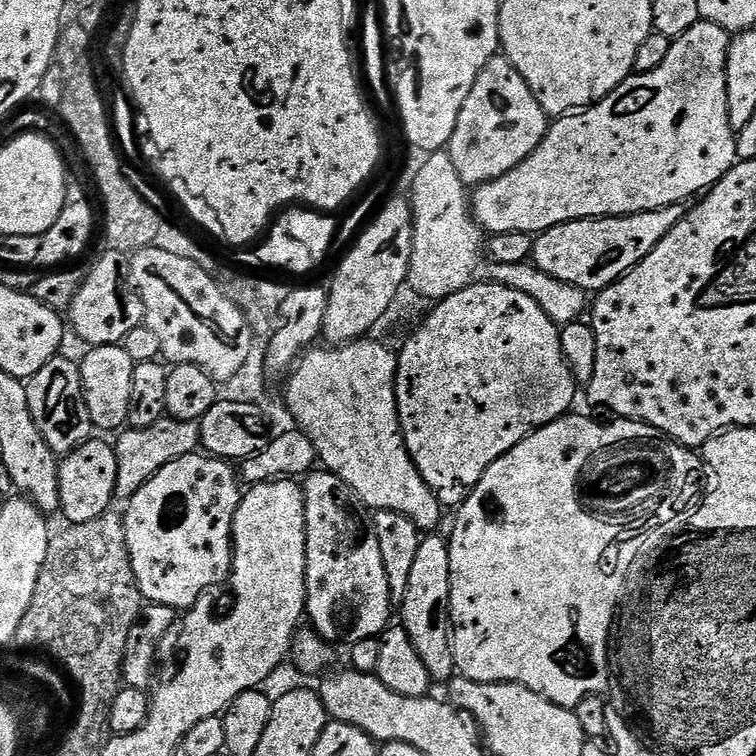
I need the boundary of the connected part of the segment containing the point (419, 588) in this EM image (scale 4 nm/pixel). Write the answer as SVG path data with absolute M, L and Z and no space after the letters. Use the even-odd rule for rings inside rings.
M428 534L423 537L418 546L418 555L414 557L414 566L410 570L410 586L406 586L404 603L399 605L398 616L401 616L402 626L406 634L410 634L410 642L414 642L414 650L426 665L433 681L451 681L457 675L454 654L452 653L452 622L448 607L450 606L450 550L448 540L440 534Z

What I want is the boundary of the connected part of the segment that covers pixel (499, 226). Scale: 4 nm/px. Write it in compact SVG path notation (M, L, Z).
M701 19L694 26L690 26L690 30L686 30L686 34L682 34L672 41L670 54L666 54L666 58L662 62L662 66L658 66L658 70L633 74L622 81L605 100L599 100L590 108L577 110L567 116L553 119L540 145L522 162L518 162L518 166L514 166L514 170L502 174L502 178L494 178L485 184L475 185L470 196L473 218L485 233L494 236L511 232L539 234L550 230L550 226L558 226L571 220L598 218L599 216L629 216L646 210L658 210L674 204L684 204L707 192L738 162L736 155L737 133L730 126L730 114L726 102L726 58L728 57L729 39L730 34L725 28L714 26L714 22L706 22Z

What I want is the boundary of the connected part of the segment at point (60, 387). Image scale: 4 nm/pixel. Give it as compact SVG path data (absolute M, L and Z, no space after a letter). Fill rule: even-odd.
M57 354L53 360L46 362L38 374L27 381L28 397L30 398L30 414L34 414L34 426L46 438L46 442L63 458L69 452L82 446L93 435L94 429L90 410L86 406L86 398L82 390L82 374L79 363L68 361Z

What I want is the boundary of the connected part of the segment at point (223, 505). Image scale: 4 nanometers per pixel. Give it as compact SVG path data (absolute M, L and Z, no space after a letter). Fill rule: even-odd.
M193 454L183 456L158 470L142 490L138 490L132 496L127 505L128 512L123 513L124 529L126 530L126 546L130 550L130 562L134 566L134 578L140 587L140 595L148 604L161 604L177 610L191 610L201 603L200 595L207 590L208 584L220 584L232 575L232 523L236 517L236 511L242 499L242 481L237 469L227 460L218 460L207 454Z

